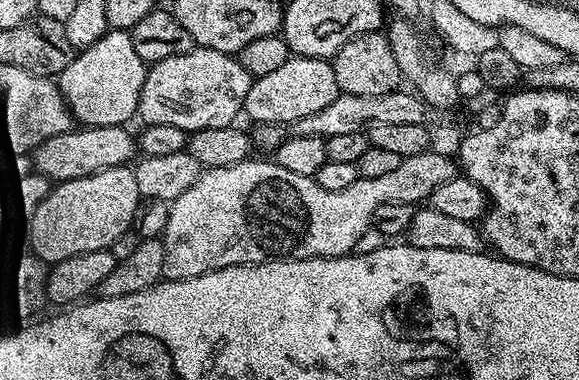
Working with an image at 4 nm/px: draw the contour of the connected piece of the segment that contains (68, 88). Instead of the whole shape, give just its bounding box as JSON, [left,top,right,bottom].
[58,29,146,127]

